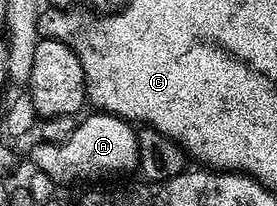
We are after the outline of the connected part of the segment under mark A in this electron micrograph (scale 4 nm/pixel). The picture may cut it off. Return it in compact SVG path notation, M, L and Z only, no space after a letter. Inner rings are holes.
M101 112L81 119L72 136L62 142L39 141L30 156L37 171L46 174L55 184L72 184L96 180L128 170L138 165L138 135L135 127L125 119Z

